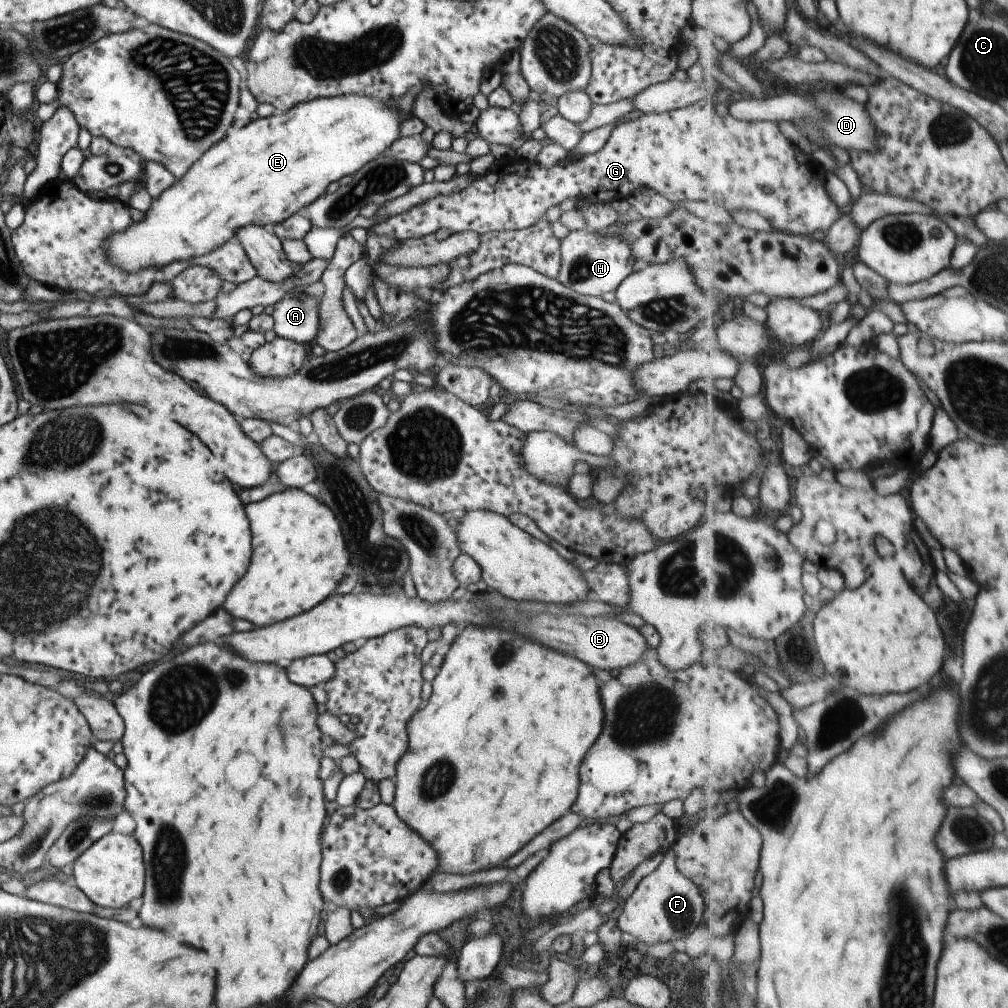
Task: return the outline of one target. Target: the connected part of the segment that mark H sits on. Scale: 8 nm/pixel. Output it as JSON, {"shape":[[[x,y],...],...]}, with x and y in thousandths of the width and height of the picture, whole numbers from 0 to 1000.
{"shape":[[[572,227],[555,237],[554,243],[556,261],[551,277],[565,289],[577,293],[595,295],[600,290],[608,290],[632,266],[625,242],[620,237],[602,231]]]}

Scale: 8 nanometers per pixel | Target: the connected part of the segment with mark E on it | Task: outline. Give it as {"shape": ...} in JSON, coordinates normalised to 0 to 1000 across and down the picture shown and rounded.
{"shape":[[[346,93],[330,97],[311,98],[299,103],[295,102],[285,111],[272,112],[264,117],[255,116],[252,120],[247,120],[237,128],[228,125],[223,135],[217,141],[211,143],[205,151],[202,151],[199,157],[191,163],[191,167],[188,167],[188,171],[184,171],[184,175],[180,175],[180,179],[174,179],[168,187],[162,188],[162,190],[159,190],[152,196],[150,206],[144,210],[144,214],[142,214],[140,220],[130,220],[124,230],[113,230],[107,237],[103,238],[103,252],[106,252],[105,256],[107,260],[111,264],[120,266],[122,270],[135,271],[140,266],[146,267],[146,264],[158,268],[170,262],[170,260],[176,258],[186,259],[191,255],[198,255],[216,247],[225,239],[231,239],[232,231],[239,225],[247,223],[261,225],[263,222],[274,223],[282,219],[286,214],[294,211],[295,208],[301,206],[301,204],[305,204],[315,194],[318,194],[328,181],[332,181],[336,177],[340,177],[340,175],[349,174],[362,162],[369,160],[374,155],[378,155],[380,149],[383,149],[390,140],[394,139],[395,124],[404,116],[400,116],[397,112],[394,112],[389,105],[385,100],[380,102],[378,98],[372,96],[359,96],[357,93]]]}

